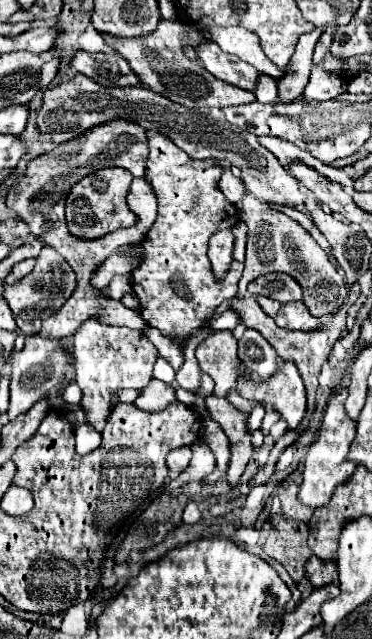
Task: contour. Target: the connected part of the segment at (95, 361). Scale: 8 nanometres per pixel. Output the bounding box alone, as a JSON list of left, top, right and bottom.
[73,316,157,428]

